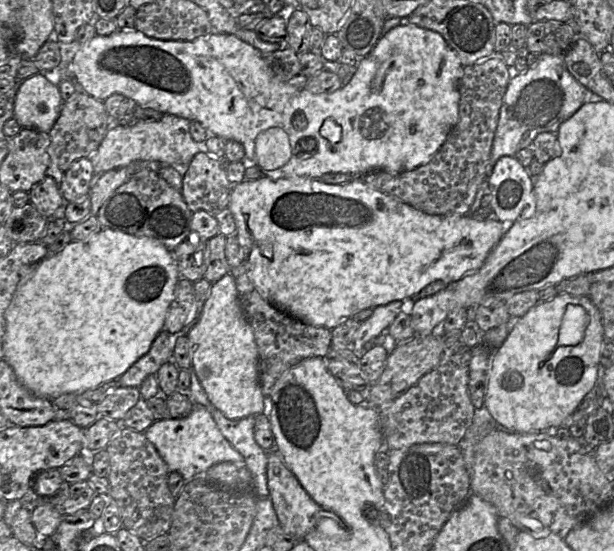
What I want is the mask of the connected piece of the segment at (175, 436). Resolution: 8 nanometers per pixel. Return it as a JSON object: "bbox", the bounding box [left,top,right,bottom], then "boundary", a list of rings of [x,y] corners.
{"bbox":[144,403,246,483],"boundary":[[[194,403],[191,413],[185,418],[154,421],[144,435],[155,446],[169,472],[178,472],[185,483],[204,476],[211,466],[221,462],[246,467],[243,456],[222,435],[207,408],[200,404]]]}

